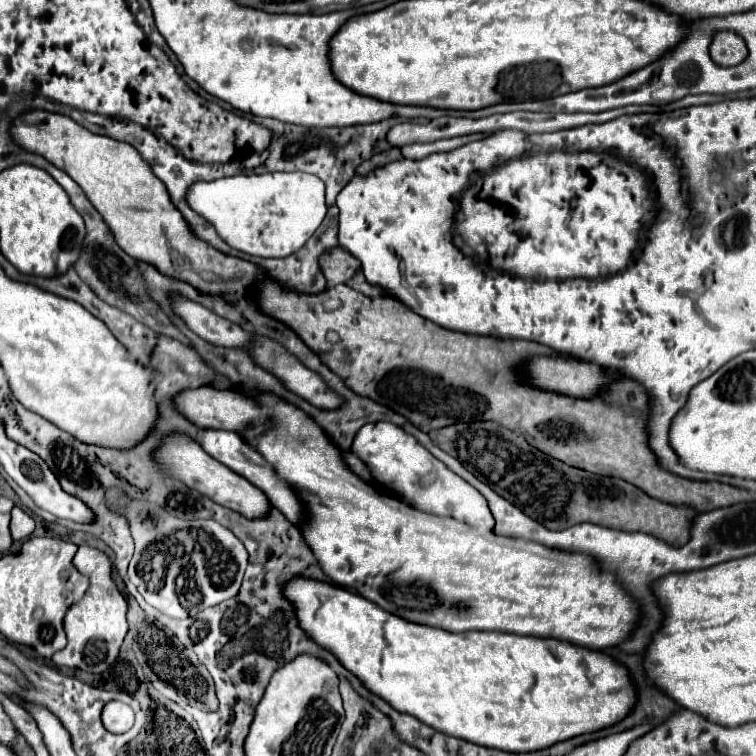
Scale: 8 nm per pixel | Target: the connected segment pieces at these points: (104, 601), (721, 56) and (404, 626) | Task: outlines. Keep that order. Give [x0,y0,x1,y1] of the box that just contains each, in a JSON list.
[[52,545,128,673],[710,31,746,65],[284,579,636,753]]

